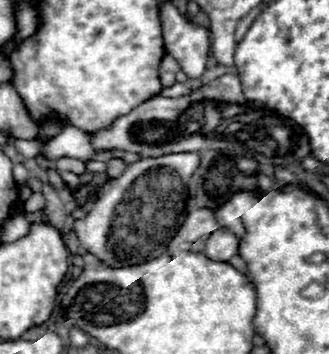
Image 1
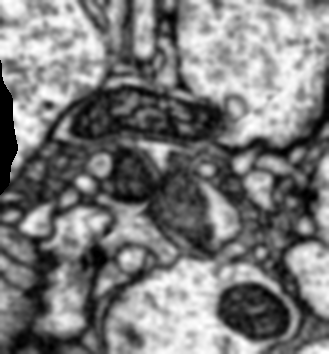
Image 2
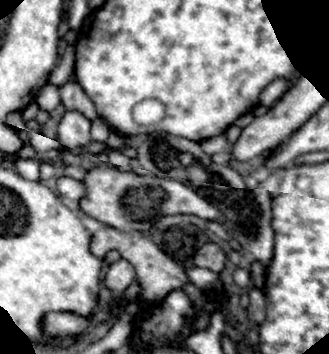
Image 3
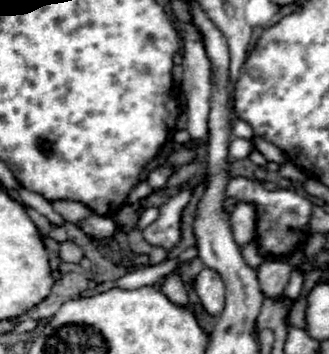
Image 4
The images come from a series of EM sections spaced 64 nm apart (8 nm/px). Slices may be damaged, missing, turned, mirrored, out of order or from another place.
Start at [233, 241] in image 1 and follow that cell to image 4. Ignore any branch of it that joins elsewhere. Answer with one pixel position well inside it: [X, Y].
[211, 290]

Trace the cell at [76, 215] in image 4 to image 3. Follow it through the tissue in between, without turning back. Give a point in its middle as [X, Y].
[72, 96]

